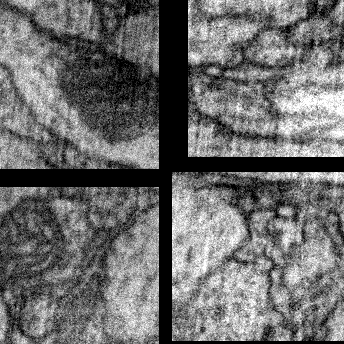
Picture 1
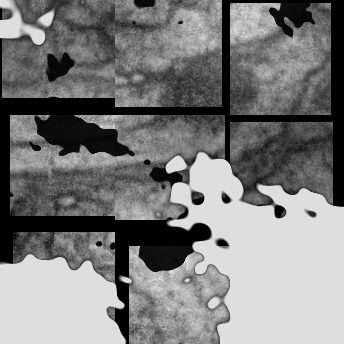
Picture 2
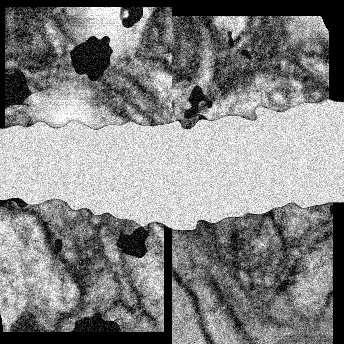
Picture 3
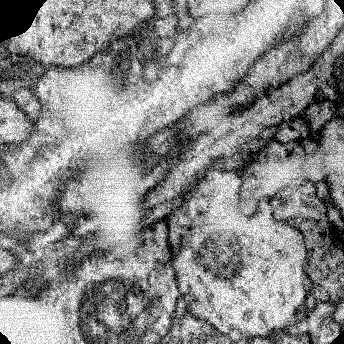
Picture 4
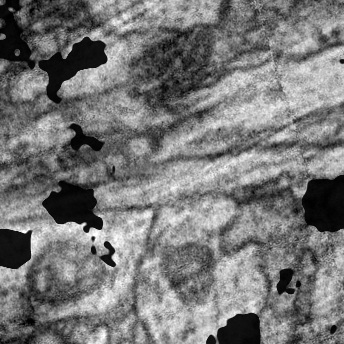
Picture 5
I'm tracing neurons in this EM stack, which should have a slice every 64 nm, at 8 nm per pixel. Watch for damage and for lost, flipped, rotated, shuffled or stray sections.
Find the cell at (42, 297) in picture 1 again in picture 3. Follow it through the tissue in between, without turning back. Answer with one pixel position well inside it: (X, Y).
(231, 20)

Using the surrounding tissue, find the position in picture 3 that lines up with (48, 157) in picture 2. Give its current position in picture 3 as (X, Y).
(211, 313)

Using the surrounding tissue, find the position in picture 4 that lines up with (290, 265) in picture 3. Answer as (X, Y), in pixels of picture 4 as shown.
(308, 158)

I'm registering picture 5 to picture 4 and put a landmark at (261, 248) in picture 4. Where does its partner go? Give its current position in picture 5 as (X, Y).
(226, 281)

